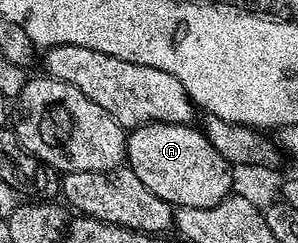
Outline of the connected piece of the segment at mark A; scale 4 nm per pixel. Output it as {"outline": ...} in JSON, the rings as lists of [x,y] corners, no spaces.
{"outline":[[[146,124],[130,129],[125,164],[157,198],[165,198],[175,208],[217,206],[217,202],[232,195],[232,165],[191,124]]]}

